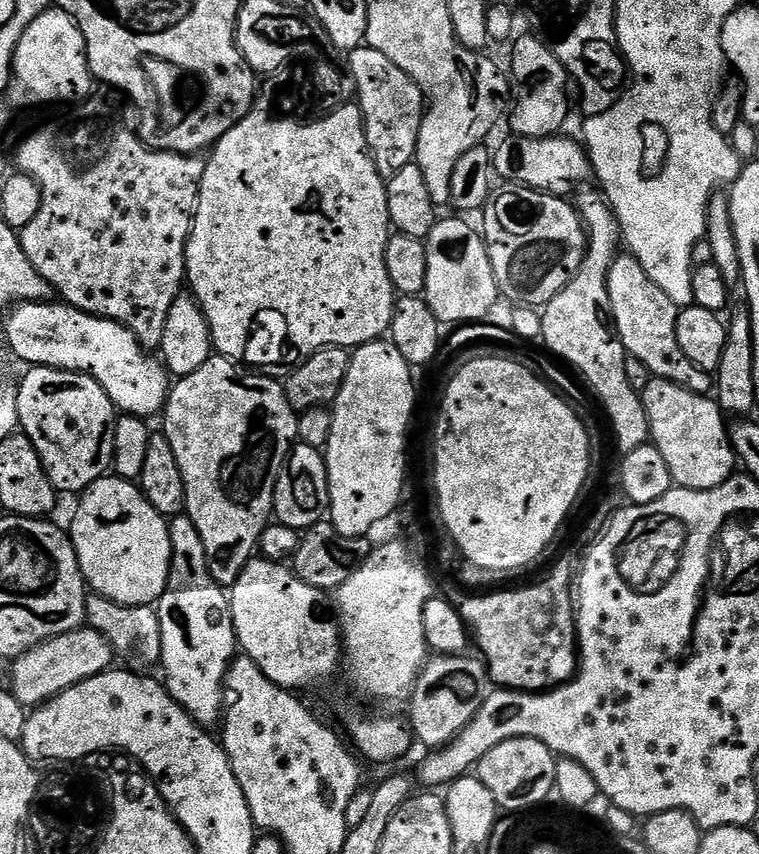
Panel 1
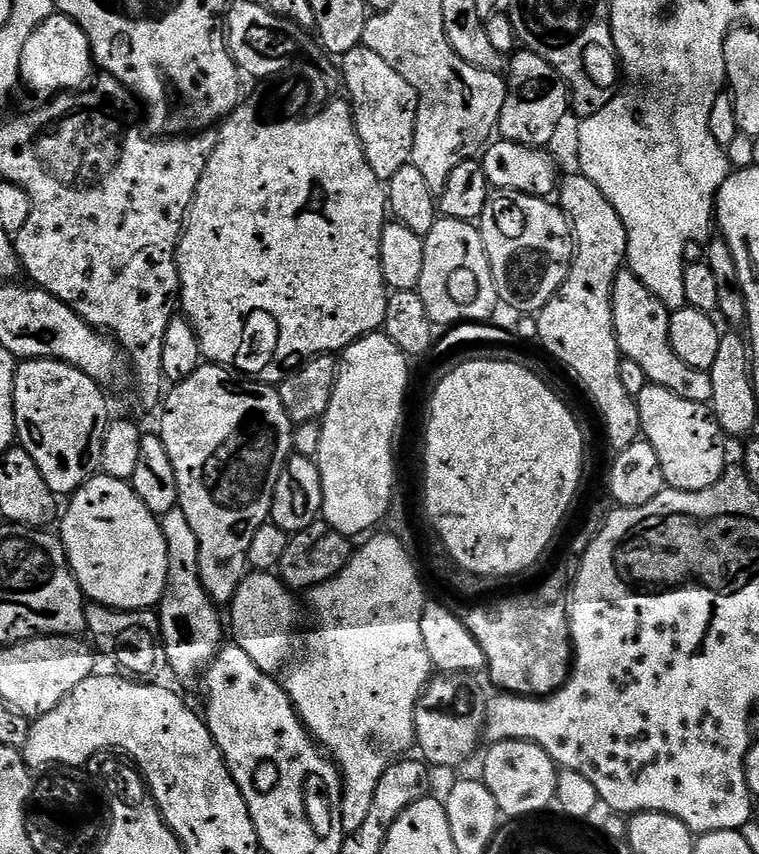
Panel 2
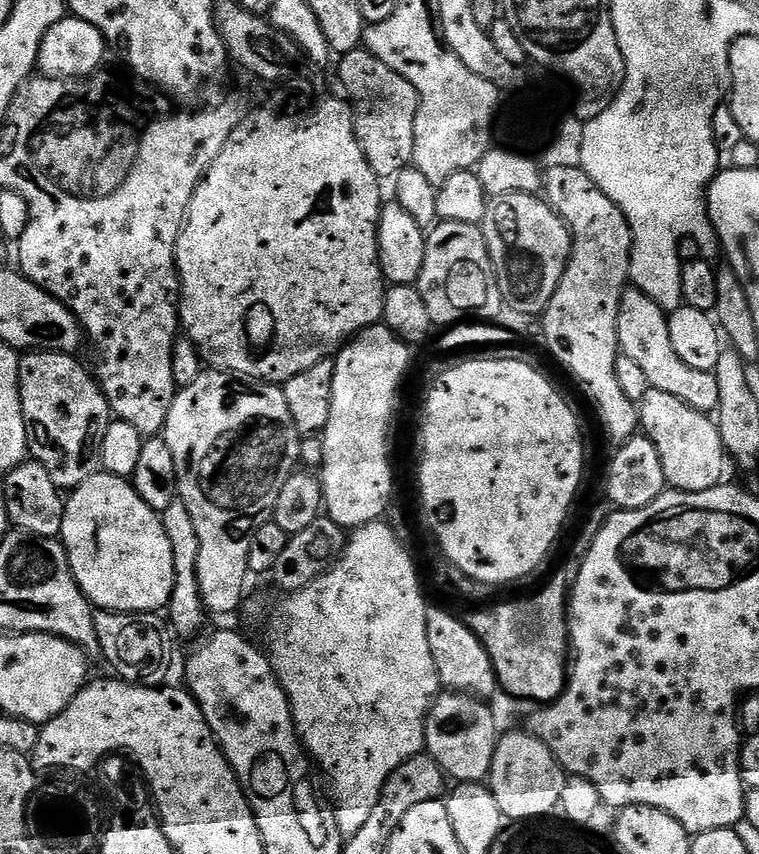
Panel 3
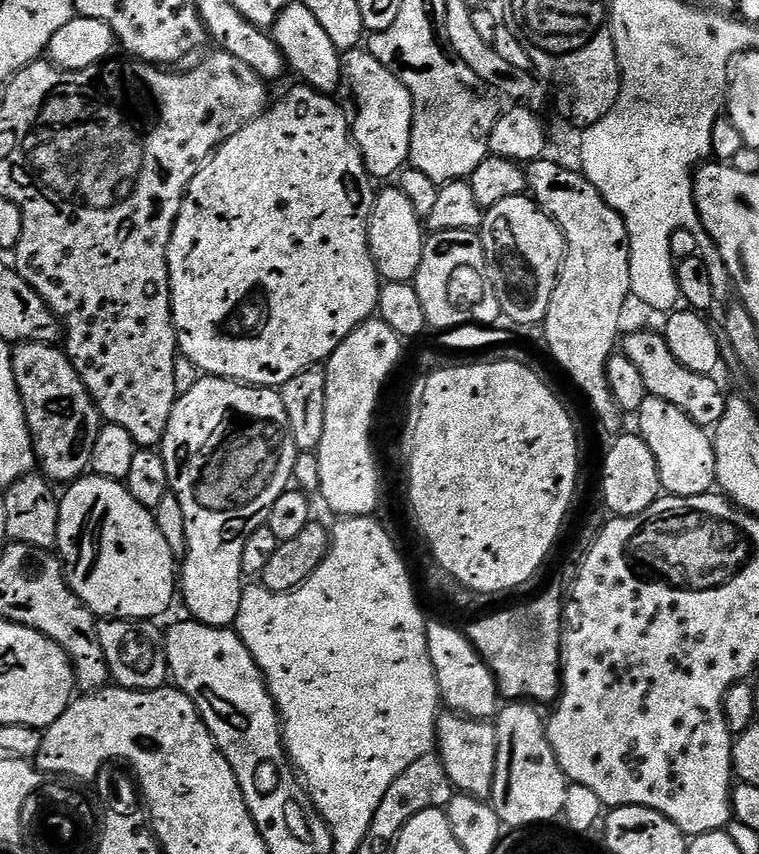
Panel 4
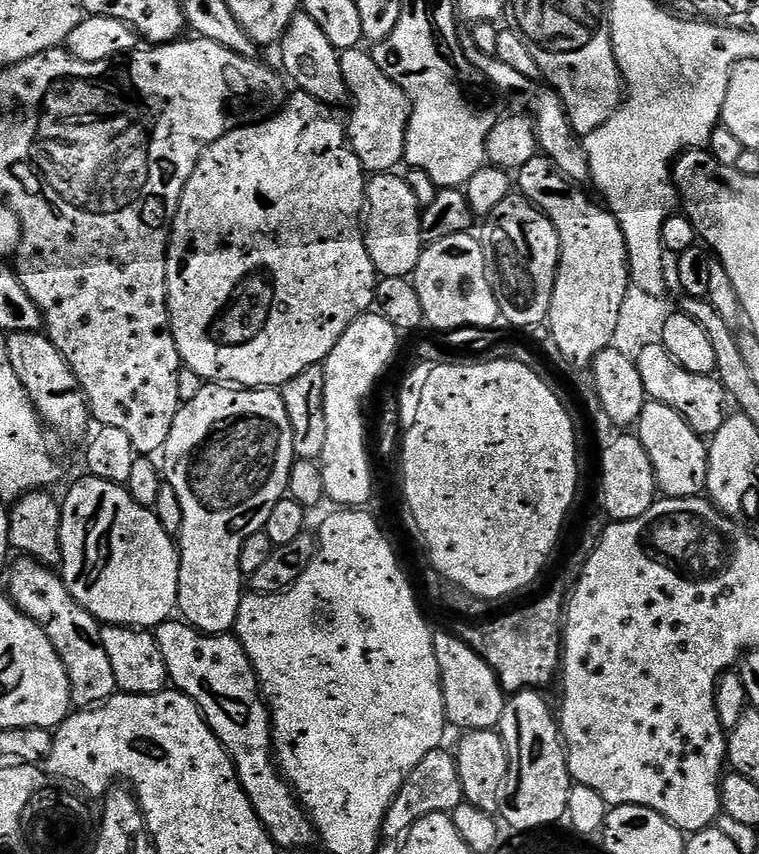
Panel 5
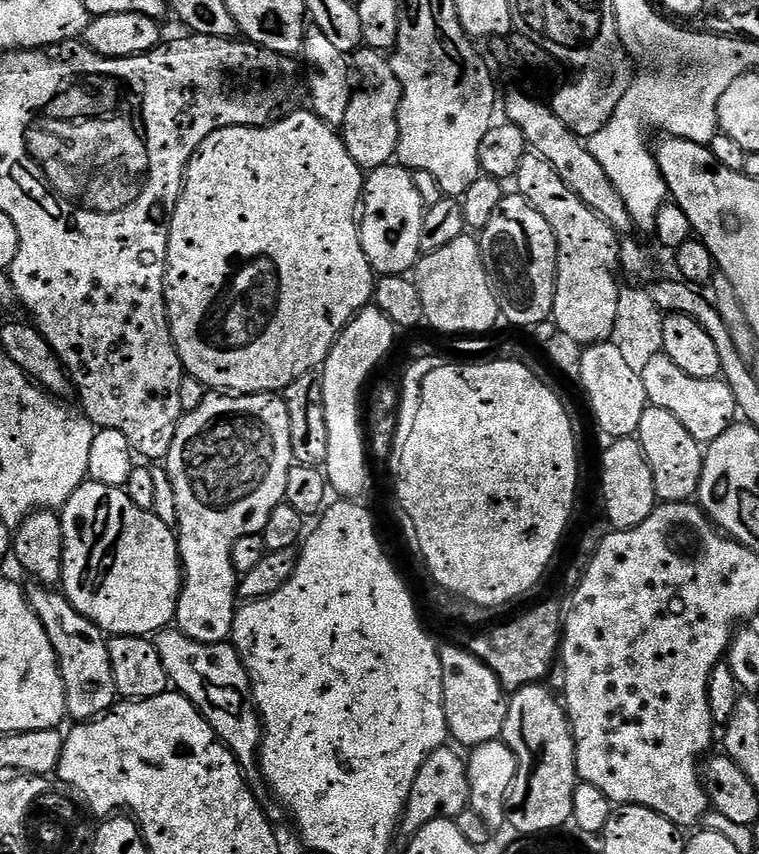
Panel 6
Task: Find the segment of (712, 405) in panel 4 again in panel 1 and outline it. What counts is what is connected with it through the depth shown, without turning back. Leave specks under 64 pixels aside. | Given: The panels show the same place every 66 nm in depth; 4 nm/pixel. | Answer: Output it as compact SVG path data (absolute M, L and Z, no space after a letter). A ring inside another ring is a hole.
M631 254L617 255L612 269L608 271L608 293L616 335L620 337L629 356L638 358L638 362L646 365L653 377L680 384L699 396L709 395L713 391L713 377L694 366L694 362L682 354L682 346L678 346L676 304L670 302L670 298L666 298L658 286L654 286L650 274L642 270L642 262L635 260Z

